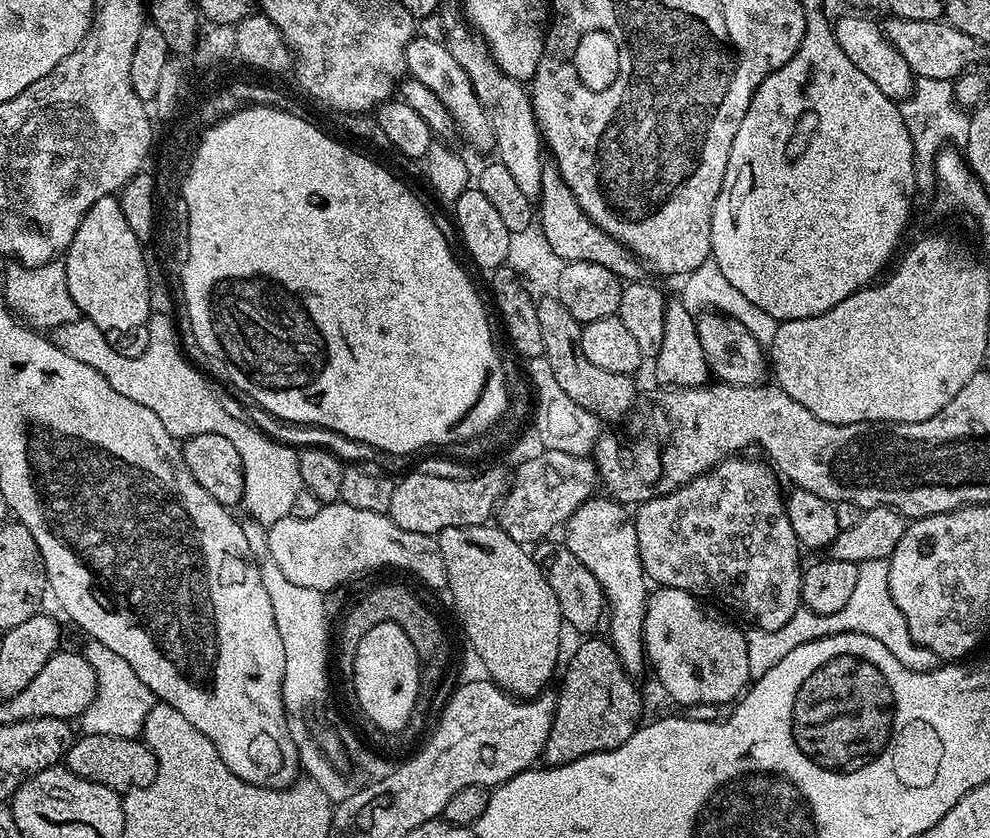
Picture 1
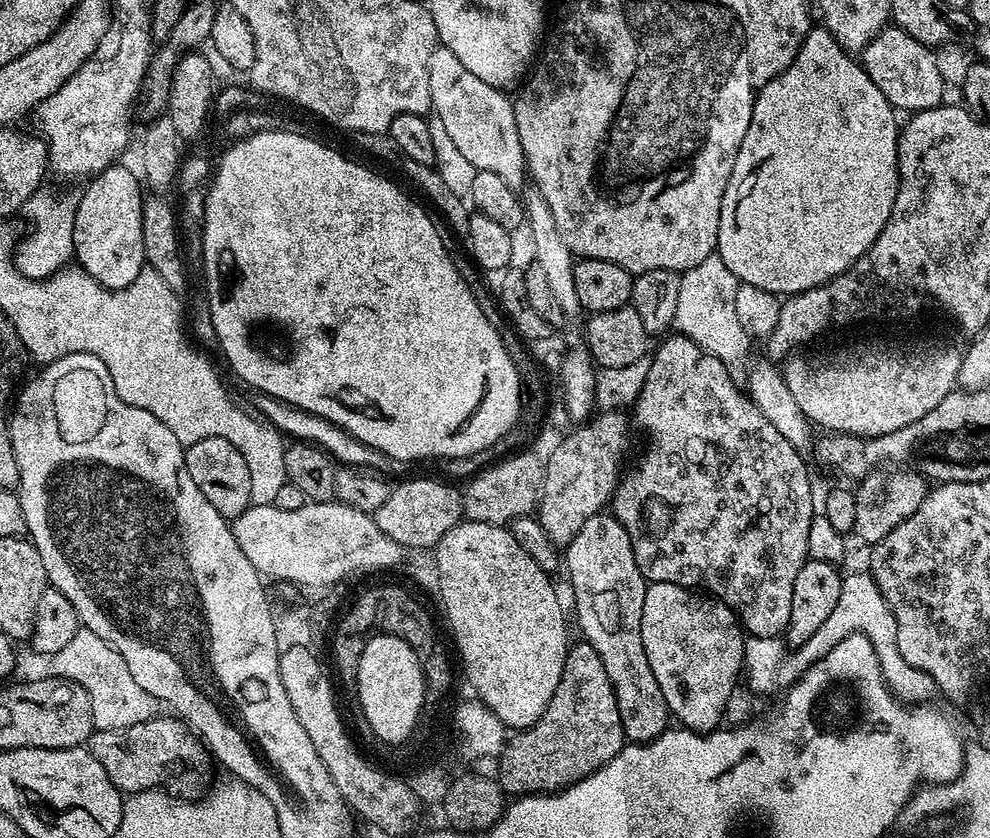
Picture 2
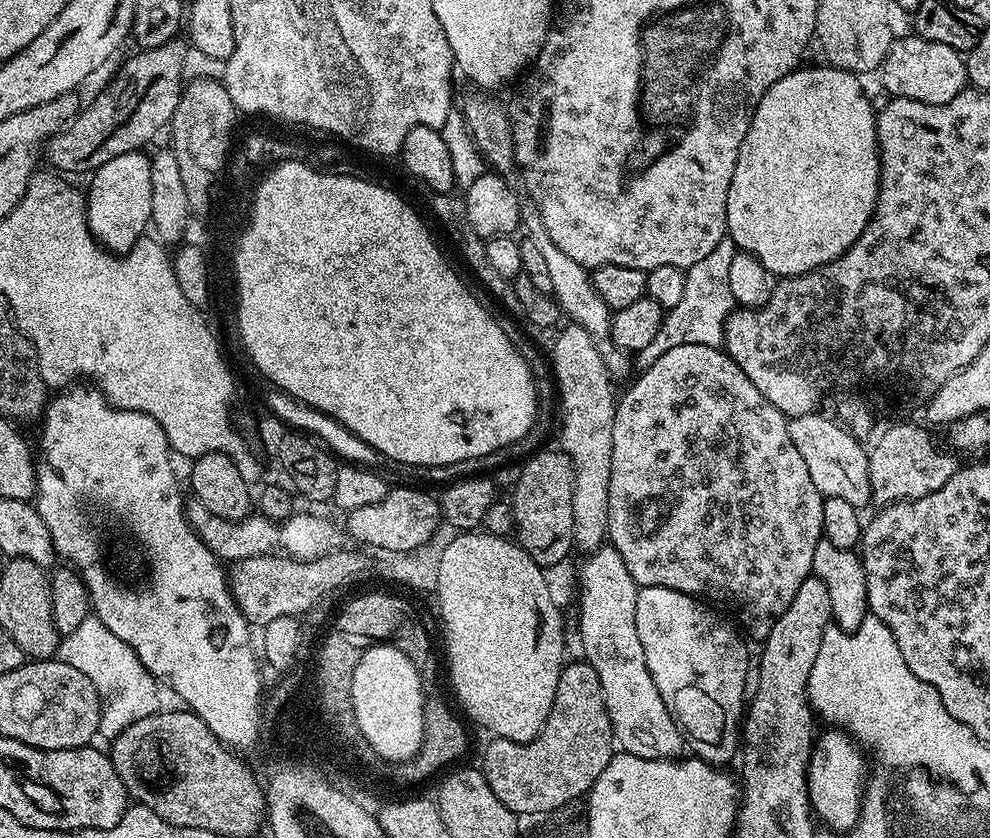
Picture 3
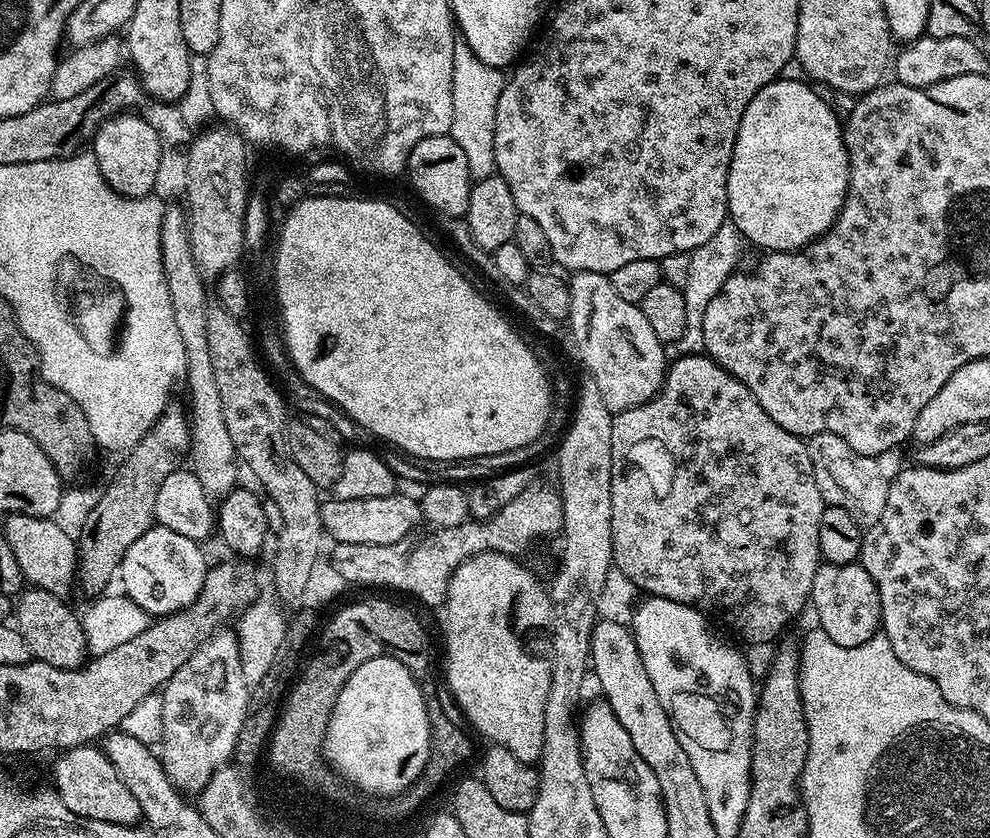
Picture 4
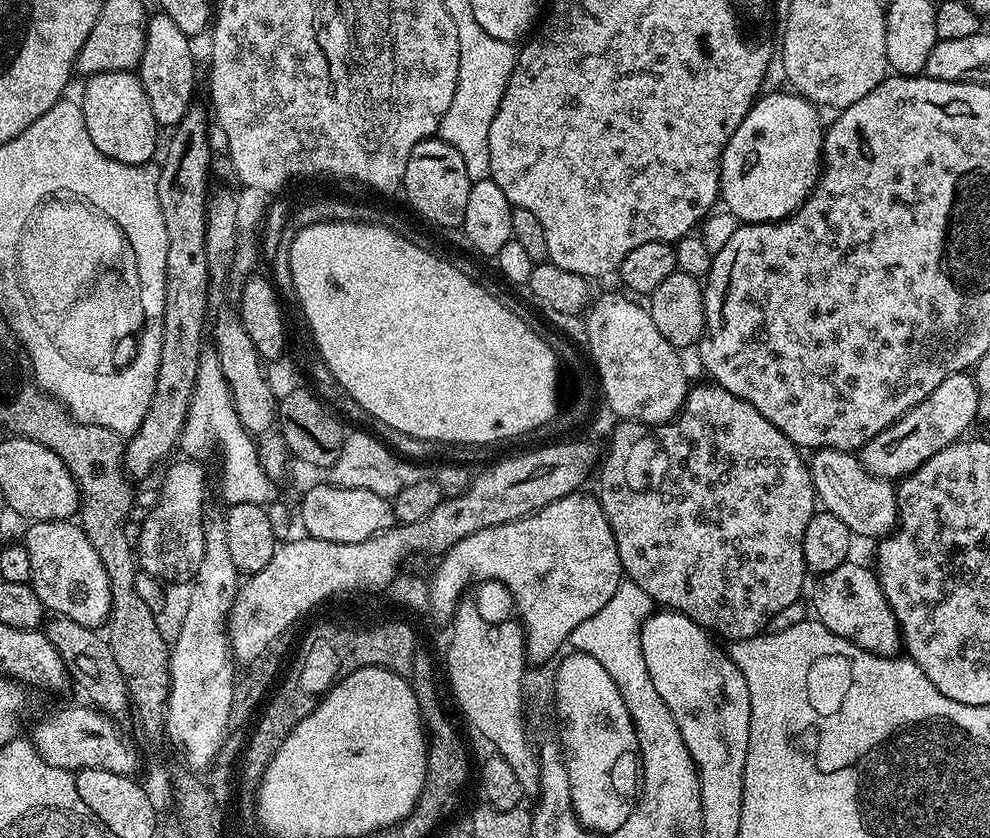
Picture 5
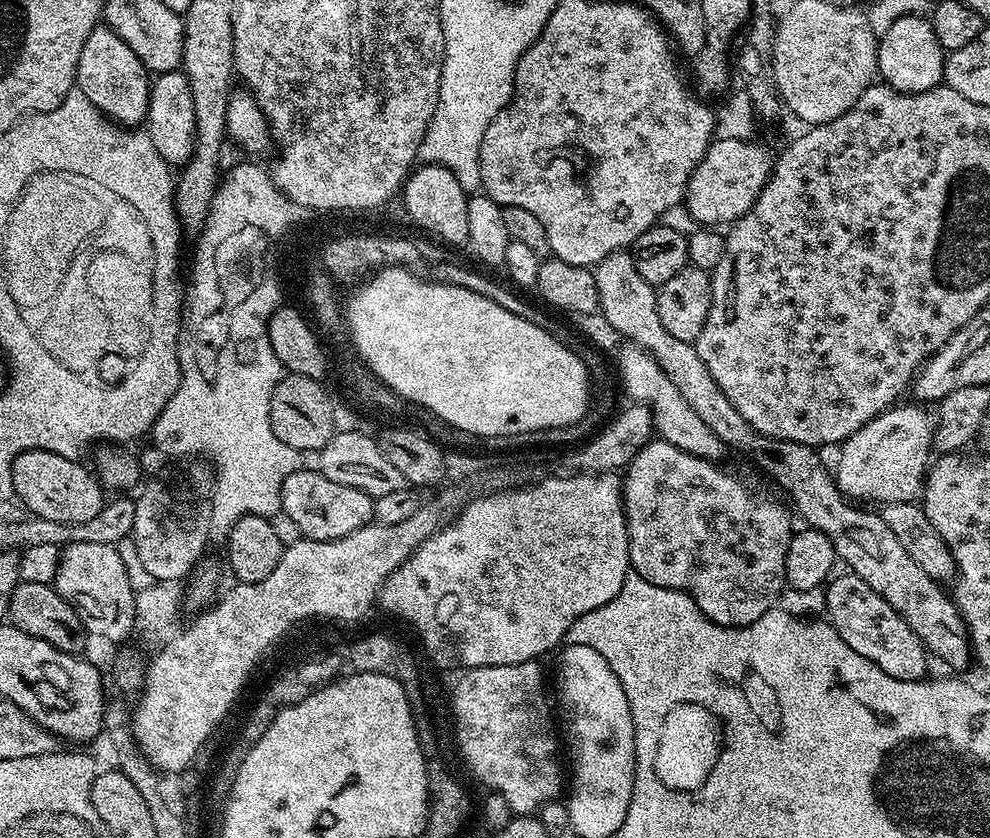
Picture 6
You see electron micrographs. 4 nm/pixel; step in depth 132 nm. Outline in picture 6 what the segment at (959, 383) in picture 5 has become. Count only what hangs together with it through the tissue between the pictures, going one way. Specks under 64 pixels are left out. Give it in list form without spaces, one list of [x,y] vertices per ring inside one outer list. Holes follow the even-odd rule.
[[[912,404],[905,408],[893,406],[887,412],[881,412],[844,441],[839,449],[840,465],[834,468],[834,479],[845,497],[872,506],[885,506],[912,502],[921,495],[930,467],[928,452],[933,451],[930,412],[928,416],[924,409],[927,407]]]

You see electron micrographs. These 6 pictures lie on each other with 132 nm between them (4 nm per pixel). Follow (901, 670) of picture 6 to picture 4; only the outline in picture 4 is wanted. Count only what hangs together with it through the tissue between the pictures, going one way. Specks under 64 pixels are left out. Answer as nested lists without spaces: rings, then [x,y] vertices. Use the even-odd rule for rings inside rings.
[[[821,563],[814,574],[814,586],[810,597],[810,608],[816,611],[815,623],[838,646],[853,648],[864,644],[877,635],[881,627],[880,599],[878,590],[860,563]]]

